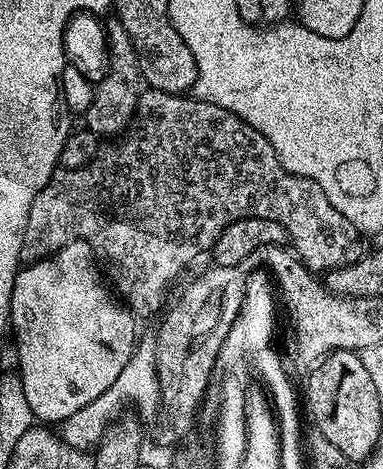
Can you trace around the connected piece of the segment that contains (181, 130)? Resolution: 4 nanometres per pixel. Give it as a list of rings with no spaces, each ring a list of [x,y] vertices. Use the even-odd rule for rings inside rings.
[[[147,88],[138,94],[138,106],[134,112],[134,120],[130,122],[124,135],[103,144],[99,148],[98,154],[84,167],[79,169],[59,168],[50,178],[50,182],[38,192],[36,199],[32,199],[32,207],[28,211],[28,223],[24,227],[24,239],[20,247],[20,262],[41,261],[42,258],[60,251],[73,241],[88,243],[88,247],[92,247],[99,266],[104,270],[109,284],[121,286],[122,292],[130,298],[130,312],[136,311],[150,319],[154,317],[153,313],[158,308],[160,308],[159,310],[163,308],[162,299],[166,295],[166,284],[176,280],[181,275],[182,268],[192,264],[201,253],[209,254],[214,248],[220,231],[224,231],[224,227],[228,227],[236,219],[244,219],[245,217],[272,219],[276,223],[280,223],[280,227],[286,229],[286,236],[294,252],[301,257],[302,262],[311,271],[318,275],[325,275],[332,269],[350,265],[353,261],[359,261],[364,255],[361,241],[363,238],[360,236],[358,228],[348,219],[344,219],[344,215],[340,215],[340,211],[336,211],[336,207],[332,207],[332,203],[328,203],[328,195],[324,195],[320,183],[288,172],[280,163],[272,143],[268,143],[268,139],[264,139],[264,135],[260,135],[260,131],[256,131],[251,125],[244,123],[244,119],[240,119],[232,111],[228,111],[224,107],[216,107],[207,101],[199,101],[193,95],[165,93],[159,89]]]

